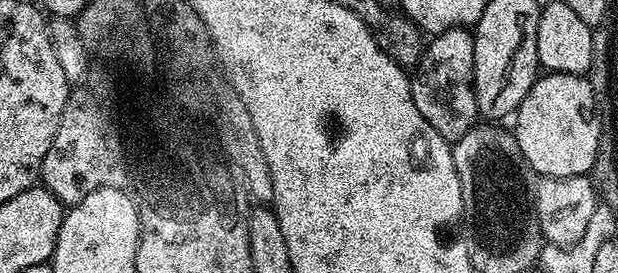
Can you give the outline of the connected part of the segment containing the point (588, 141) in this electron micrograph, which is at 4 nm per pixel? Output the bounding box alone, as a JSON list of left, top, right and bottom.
[513,73,599,178]

